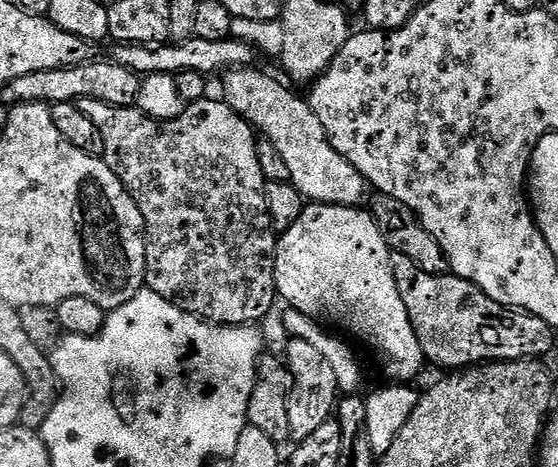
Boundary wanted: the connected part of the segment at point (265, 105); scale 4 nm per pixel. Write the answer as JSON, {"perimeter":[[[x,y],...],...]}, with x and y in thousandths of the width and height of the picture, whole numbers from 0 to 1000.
{"perimeter":[[[462,148],[410,152],[400,165],[405,169],[398,176],[396,208],[507,336],[522,370],[520,390],[545,426],[591,441],[647,443],[658,430],[659,392],[627,345],[595,317],[554,216],[547,208],[532,210],[511,173],[496,176],[487,161]]]}

